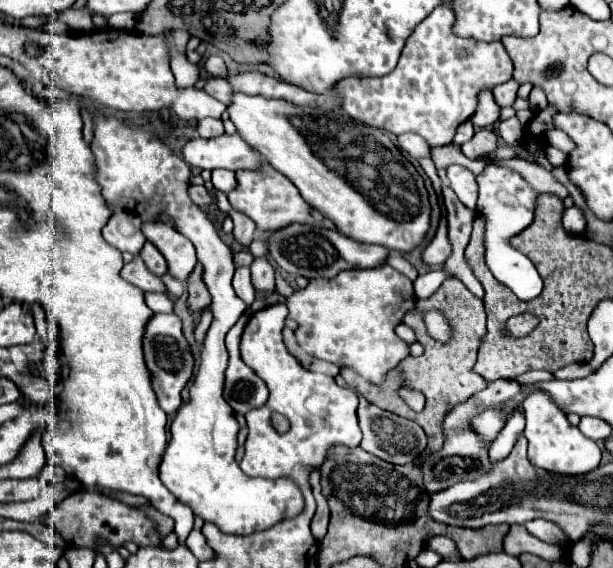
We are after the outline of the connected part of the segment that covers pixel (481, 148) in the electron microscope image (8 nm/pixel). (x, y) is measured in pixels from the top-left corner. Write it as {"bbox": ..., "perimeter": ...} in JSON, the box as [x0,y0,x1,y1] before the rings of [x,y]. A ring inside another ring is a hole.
{"bbox":[461,130,497,160],"perimeter":[[[477,130],[475,136],[461,146],[461,150],[467,158],[477,160],[477,158],[483,158],[487,154],[493,154],[493,150],[497,148],[495,142],[497,142],[497,136],[491,130]]]}

